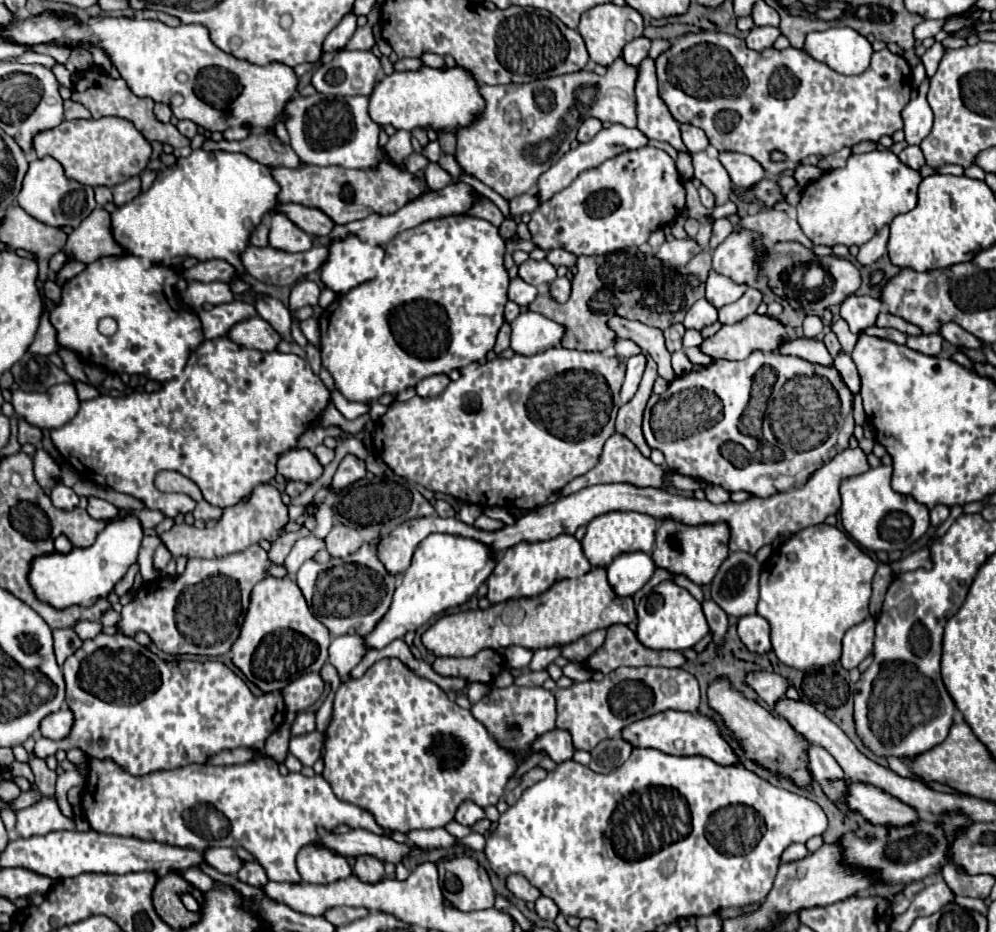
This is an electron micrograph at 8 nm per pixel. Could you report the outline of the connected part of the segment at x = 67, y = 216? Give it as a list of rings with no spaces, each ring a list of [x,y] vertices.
[[[45,156],[41,160],[37,158],[29,164],[29,170],[23,180],[23,190],[19,192],[17,200],[19,200],[19,206],[29,216],[33,216],[35,220],[39,220],[47,226],[57,226],[57,228],[61,228],[61,226],[77,228],[81,224],[81,220],[85,220],[95,210],[93,188],[67,178],[61,164],[57,160],[53,160],[51,156]]]

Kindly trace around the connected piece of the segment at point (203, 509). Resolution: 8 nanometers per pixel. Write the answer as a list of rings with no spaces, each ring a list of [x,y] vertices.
[[[201,500],[201,502],[197,504],[197,508],[193,510],[193,516],[195,516],[197,520],[203,520],[203,522],[219,520],[219,516],[221,516],[221,508],[215,508],[215,506],[207,504],[205,500]]]

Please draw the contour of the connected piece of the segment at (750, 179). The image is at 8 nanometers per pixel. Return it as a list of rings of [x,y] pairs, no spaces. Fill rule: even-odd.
[[[721,152],[719,162],[729,172],[735,186],[751,186],[765,176],[765,170],[757,160],[739,152]]]

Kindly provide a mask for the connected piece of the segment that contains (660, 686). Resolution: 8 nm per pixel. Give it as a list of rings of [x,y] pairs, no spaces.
[[[617,668],[609,672],[601,682],[587,680],[569,688],[557,688],[553,692],[557,700],[557,728],[567,730],[577,750],[591,752],[601,740],[617,738],[621,728],[641,718],[653,716],[663,710],[697,712],[699,708],[699,684],[695,676],[683,668]]]

